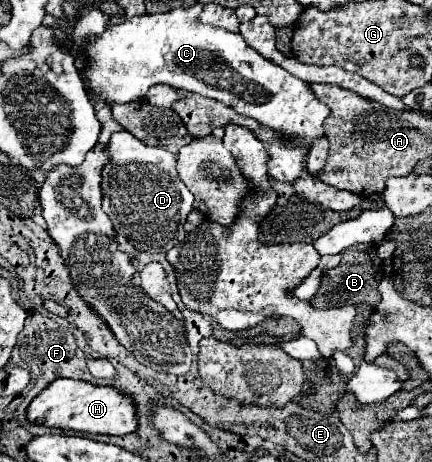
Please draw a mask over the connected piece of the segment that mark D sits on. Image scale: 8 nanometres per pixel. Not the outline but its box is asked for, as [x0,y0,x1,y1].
[103,129,193,249]

